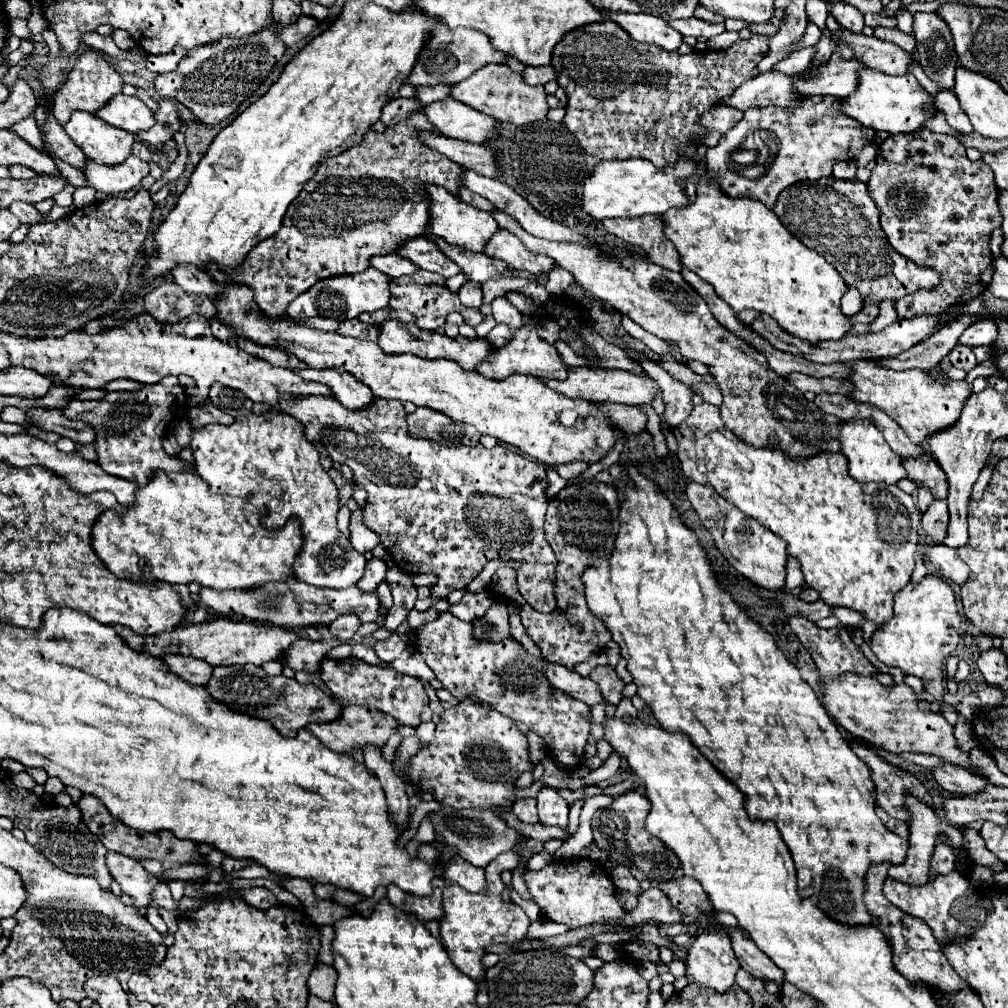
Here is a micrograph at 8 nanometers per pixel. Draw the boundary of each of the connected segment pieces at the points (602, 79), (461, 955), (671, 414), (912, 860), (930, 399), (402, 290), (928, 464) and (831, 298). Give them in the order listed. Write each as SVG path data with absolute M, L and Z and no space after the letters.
M606 20L604 24L588 24L588 28L576 28L576 32L568 32L568 36L564 36L564 40L560 40L560 44L556 44L554 48L554 56L552 56L552 66L558 72L558 84L566 90L568 102L566 102L566 116L564 116L564 124L566 128L578 138L580 146L600 158L600 160L630 160L630 158L642 158L642 160L650 160L656 168L666 168L666 166L676 166L680 158L694 158L696 150L698 150L698 140L704 138L708 134L708 130L700 124L700 116L710 112L710 108L728 102L732 98L732 92L744 84L746 80L750 80L756 72L758 72L758 62L762 60L764 52L768 50L768 36L760 36L760 34L752 34L748 40L736 40L730 48L726 50L704 50L704 52L692 52L692 54L678 54L678 52L666 52L660 46L652 46L652 44L642 44L632 40L632 36L618 26L616 22Z
M500 854L496 860L492 860L486 868L488 892L482 894L470 894L460 886L444 888L442 894L444 920L440 922L440 936L444 940L446 952L452 958L454 966L464 974L468 974L476 984L484 982L486 968L482 964L482 958L486 956L486 948L492 944L516 944L526 936L526 930L530 926L530 920L520 906L502 900L504 882L500 874L502 870L514 870L516 866L518 866L516 854Z
M630 354L634 360L638 360L644 368L644 372L656 380L656 384L662 388L662 396L664 396L664 404L666 404L666 412L664 412L664 422L670 428L676 428L680 422L686 420L686 416L692 412L692 396L694 396L694 388L688 384L682 384L674 378L670 378L668 372L664 372L656 362Z
M912 792L904 794L904 808L910 814L910 822L908 822L910 824L910 838L908 838L910 846L908 846L908 854L906 854L904 862L892 866L888 870L888 876L894 878L894 880L900 880L900 882L908 882L908 884L924 884L926 876L928 876L928 866L930 866L934 846L938 842L938 836L946 834L955 849L963 853L963 834L956 826L950 825L942 816L939 816L938 812L930 804L926 804L926 802L918 800L916 796L912 796Z
M854 360L848 362L848 368L852 370L848 380L854 384L852 392L848 392L848 398L854 402L868 402L884 410L894 422L898 422L898 426L910 436L914 444L924 444L928 432L936 432L936 428L954 424L960 416L964 400L972 394L972 384L968 382L950 382L944 386L928 378L928 374L918 368L898 372L884 368L878 360Z
M418 270L412 275L404 275L399 278L394 278L390 282L390 308L394 310L408 310L416 316L416 324L424 330L438 330L440 326L444 326L444 320L450 312L460 312L464 316L464 322L468 326L478 326L484 320L484 314L478 308L468 308L460 302L458 292L450 292L444 286L444 278L436 272L424 272Z
M932 456L906 458L904 460L904 468L908 472L908 478L912 482L916 482L916 486L928 488L936 500L944 500L946 498L946 494L948 494L946 476L940 470L940 466L936 464L936 460L932 460Z
M704 164L702 168L704 170L698 168L698 172L706 174L698 180L698 198L684 208L676 208L674 212L662 214L664 234L676 246L682 266L698 274L702 280L710 282L716 294L726 304L730 304L734 312L754 308L762 314L772 316L788 334L808 342L842 338L852 328L852 324L840 312L840 298L848 290L842 276L816 250L810 250L804 244L800 244L800 240L796 240L782 226L782 222L770 208L752 198L726 196L718 180L708 176Z

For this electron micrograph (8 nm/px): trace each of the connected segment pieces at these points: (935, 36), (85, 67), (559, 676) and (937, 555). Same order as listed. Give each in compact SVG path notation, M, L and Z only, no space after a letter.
M916 12L914 14L914 36L916 36L916 52L918 52L918 62L922 64L924 72L938 82L942 88L950 90L954 86L954 70L958 66L958 56L954 52L952 44L952 32L948 30L948 24L944 18L936 16L936 12Z
M86 48L84 52L78 54L72 70L68 72L66 82L60 86L60 90L56 92L52 104L54 104L54 116L60 124L68 122L68 116L74 110L86 110L90 114L94 114L96 110L100 110L114 94L122 92L122 76L114 70L114 66L104 58L104 52L96 50L96 48Z
M550 660L542 662L544 674L548 678L548 682L556 688L562 690L566 694L570 694L576 700L582 700L588 706L594 706L598 702L602 702L602 694L598 698L598 684L592 682L590 678L580 676L578 672L574 672L572 668L566 668L562 664L552 664Z
M946 544L930 546L930 548L926 548L926 556L944 580L958 584L958 586L964 586L968 582L970 568L966 566L966 562L960 560L960 556L954 548L948 548Z

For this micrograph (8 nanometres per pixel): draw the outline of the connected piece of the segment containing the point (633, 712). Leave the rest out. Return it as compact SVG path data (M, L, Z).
M622 698L617 706L617 710L615 712L615 716L617 718L621 718L624 715L629 715L632 718L638 717L638 711L634 708L632 702L628 698Z

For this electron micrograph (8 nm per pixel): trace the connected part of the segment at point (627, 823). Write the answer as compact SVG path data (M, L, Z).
M626 792L614 800L612 808L602 808L592 818L592 830L594 830L594 844L608 854L608 860L604 866L608 870L614 870L618 864L628 866L632 874L642 880L654 880L654 882L666 882L670 880L676 870L680 868L680 862L676 856L650 832L644 828L644 818L650 812L648 800L638 792Z

